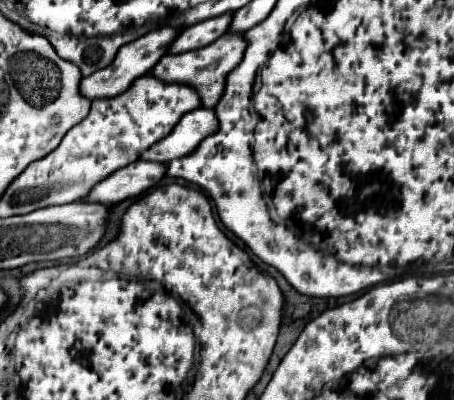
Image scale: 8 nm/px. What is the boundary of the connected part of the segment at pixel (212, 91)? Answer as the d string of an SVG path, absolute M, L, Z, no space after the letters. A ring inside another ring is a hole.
M229 32L211 42L209 46L203 46L199 50L189 50L181 54L167 54L159 60L159 64L151 70L153 76L165 80L165 82L179 82L179 84L189 84L193 86L201 98L205 108L215 108L215 104L221 100L227 74L243 60L243 52L247 48L247 38L241 32Z

